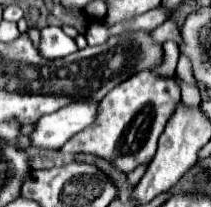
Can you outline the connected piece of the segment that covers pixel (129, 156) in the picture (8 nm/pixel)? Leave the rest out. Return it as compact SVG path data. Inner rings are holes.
M142 70L122 82L118 88L110 90L100 102L94 126L78 132L62 146L62 150L70 154L96 154L112 162L122 172L132 172L138 164L150 162L154 158L158 138L178 102L180 86L174 82L174 78L158 78L152 74L152 70Z

